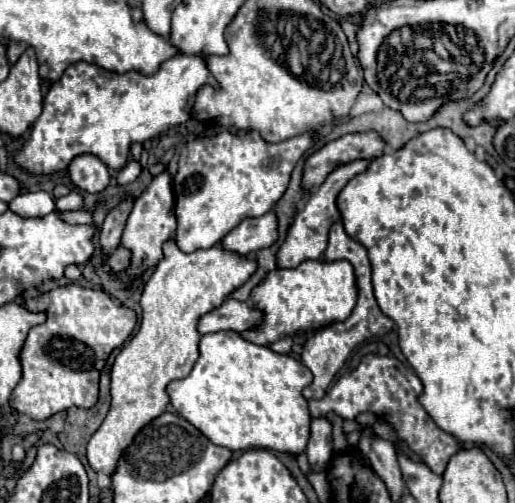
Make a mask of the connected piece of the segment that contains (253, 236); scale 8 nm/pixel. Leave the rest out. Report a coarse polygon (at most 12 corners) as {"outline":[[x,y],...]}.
{"outline":[[277,215],[241,221],[221,247],[249,255],[277,241]]}

